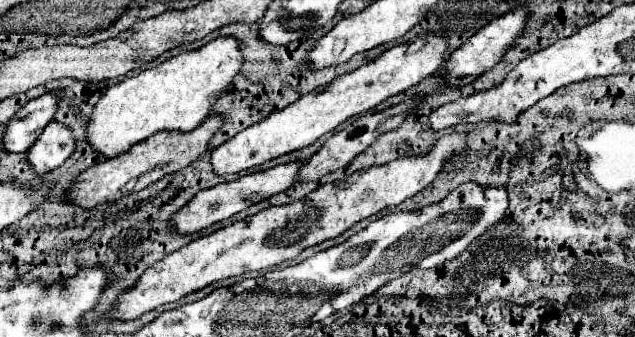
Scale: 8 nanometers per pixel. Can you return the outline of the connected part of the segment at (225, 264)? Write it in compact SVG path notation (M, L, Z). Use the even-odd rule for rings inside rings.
M449 133L435 141L429 153L425 155L403 155L385 165L373 165L367 169L359 169L347 179L319 185L313 193L303 197L301 201L293 201L287 205L273 205L255 215L249 215L233 225L217 229L211 235L199 237L179 251L163 257L151 269L147 269L137 285L125 293L115 309L107 313L107 317L115 319L135 319L145 311L157 309L163 303L171 303L181 299L183 295L203 289L211 283L225 281L229 277L243 275L247 271L261 271L285 261L295 259L303 249L313 247L325 239L339 237L351 225L361 219L367 219L381 209L403 203L405 199L421 193L427 185L431 185L437 175L443 171L445 163L467 145L467 133Z

